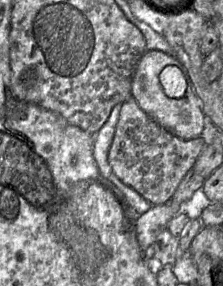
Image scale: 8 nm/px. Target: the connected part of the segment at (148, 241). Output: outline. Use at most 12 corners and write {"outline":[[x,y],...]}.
{"outline":[[176,202],[152,206],[137,217],[141,256],[154,255],[153,244],[182,211]]}

